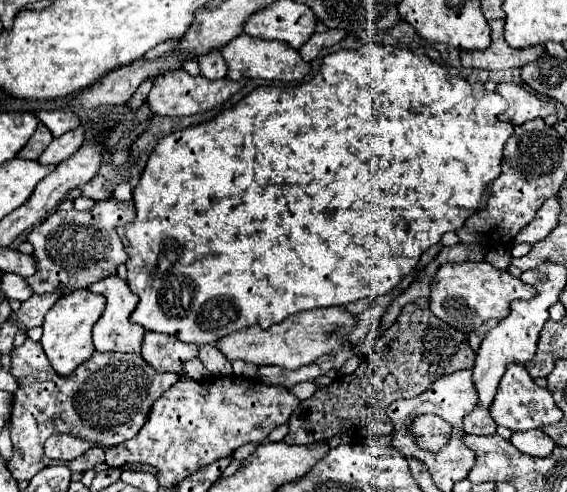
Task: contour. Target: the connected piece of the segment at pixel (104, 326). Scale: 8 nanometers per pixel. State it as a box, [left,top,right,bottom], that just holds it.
[90,276,144,354]

